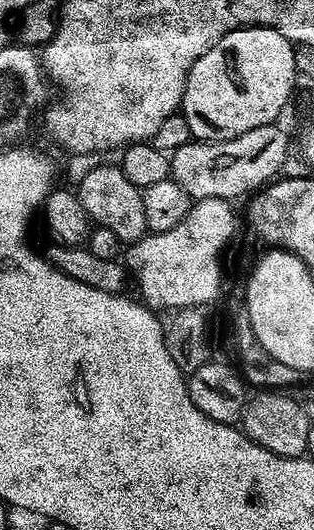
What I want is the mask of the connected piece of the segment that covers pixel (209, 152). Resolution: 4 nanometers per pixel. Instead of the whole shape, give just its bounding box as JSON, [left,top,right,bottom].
[170,123,289,202]

